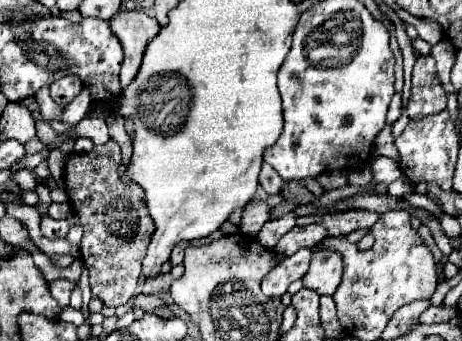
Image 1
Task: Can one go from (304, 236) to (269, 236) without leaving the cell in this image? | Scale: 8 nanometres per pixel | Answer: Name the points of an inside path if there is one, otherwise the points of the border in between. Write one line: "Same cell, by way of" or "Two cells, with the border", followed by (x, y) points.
Two cells, with the border (274, 251), (283, 235), (286, 235), (291, 229), (299, 225)

